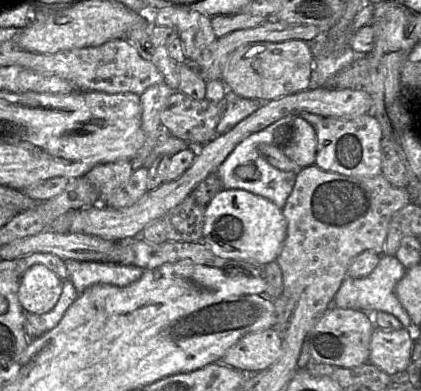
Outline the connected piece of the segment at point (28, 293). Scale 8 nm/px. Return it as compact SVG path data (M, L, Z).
M32 266L21 277L18 299L26 313L43 315L57 304L63 289L63 280L46 266Z

